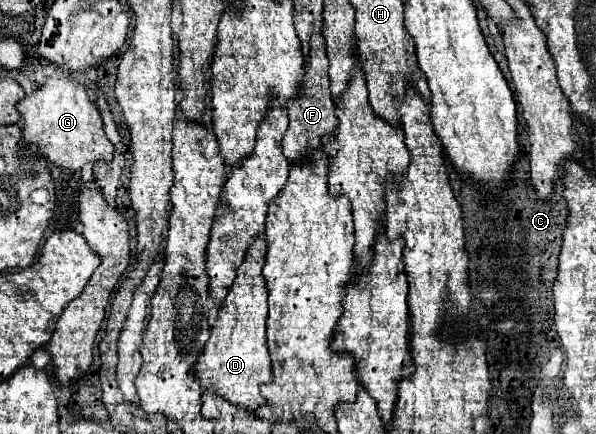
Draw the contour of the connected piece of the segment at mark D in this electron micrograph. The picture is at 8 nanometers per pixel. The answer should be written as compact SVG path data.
M257 237L247 251L245 261L237 269L235 285L231 285L231 293L219 305L219 313L215 323L209 327L209 341L203 347L203 355L193 367L195 377L199 377L201 387L213 389L219 397L227 399L233 405L239 405L247 411L255 411L263 405L261 385L271 381L271 359L267 351L267 285L261 275L263 261L267 253L265 237Z

